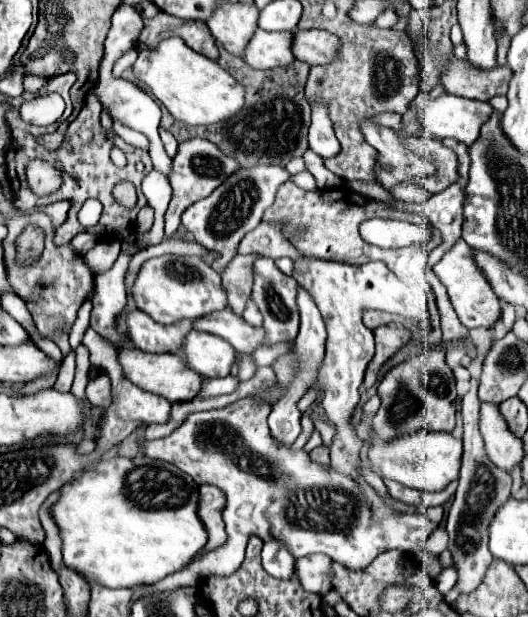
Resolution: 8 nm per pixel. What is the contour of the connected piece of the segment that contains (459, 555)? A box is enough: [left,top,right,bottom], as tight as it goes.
[446,380,512,594]

